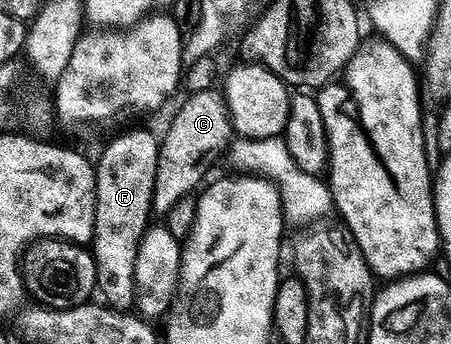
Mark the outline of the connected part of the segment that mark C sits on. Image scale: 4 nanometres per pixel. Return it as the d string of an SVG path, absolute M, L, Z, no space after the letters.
M220 90L210 92L194 92L187 97L189 100L176 112L168 133L162 136L160 145L160 161L158 162L158 178L156 189L152 199L152 211L157 217L167 217L170 210L186 196L191 196L197 190L196 187L208 176L208 171L219 162L219 152L227 153L234 140L234 129L232 126L232 114L228 109L225 93Z

